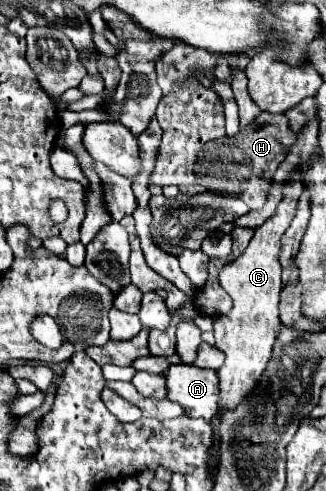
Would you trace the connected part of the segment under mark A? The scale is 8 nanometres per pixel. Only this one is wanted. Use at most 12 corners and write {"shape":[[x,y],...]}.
{"shape":[[171,365],[169,399],[185,415],[211,421],[219,411],[213,369]]}

